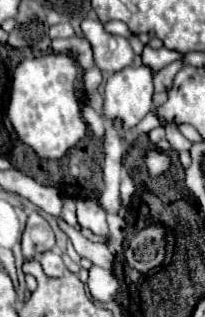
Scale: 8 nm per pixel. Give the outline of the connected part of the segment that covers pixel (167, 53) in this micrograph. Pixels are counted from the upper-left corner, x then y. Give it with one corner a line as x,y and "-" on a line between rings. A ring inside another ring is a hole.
145,46
143,48
143,64
155,68
155,70
161,70
163,66
175,62
175,60
181,60
183,58
183,52
177,52
177,50
169,50
169,48
159,48
159,50
153,50
151,46

